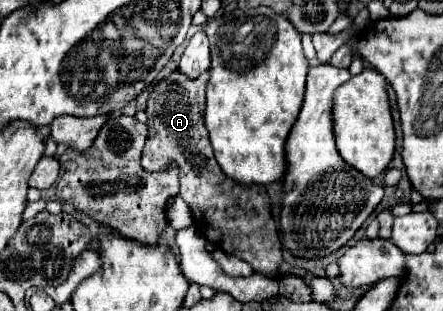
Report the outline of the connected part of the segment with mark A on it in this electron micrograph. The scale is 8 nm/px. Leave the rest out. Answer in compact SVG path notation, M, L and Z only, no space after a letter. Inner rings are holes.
M173 71L169 77L165 77L161 83L155 85L155 89L149 95L147 101L147 127L149 127L149 137L143 149L141 165L145 171L165 171L169 169L171 163L177 163L179 169L179 181L181 181L181 191L179 195L191 205L195 227L203 233L203 237L209 243L215 243L217 249L221 249L227 255L235 255L243 261L247 261L257 273L265 277L275 277L279 273L279 267L283 265L283 253L281 253L281 239L279 239L279 229L277 223L271 215L269 207L269 197L261 185L241 185L229 179L219 163L213 157L211 141L207 135L207 129L203 125L203 113L199 107L205 107L205 85L209 79L209 71L203 73L199 79L189 79L181 71Z

